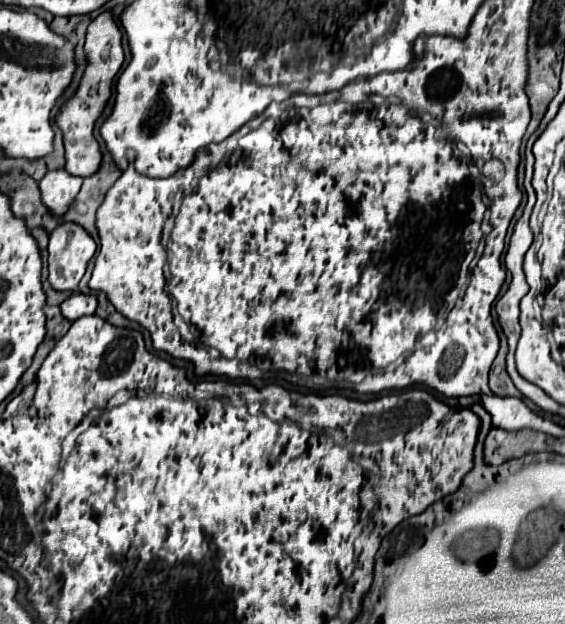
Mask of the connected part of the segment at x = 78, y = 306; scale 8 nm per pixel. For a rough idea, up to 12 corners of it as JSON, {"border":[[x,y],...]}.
{"border":[[71,295],[61,303],[67,321],[93,315],[95,295]]}

